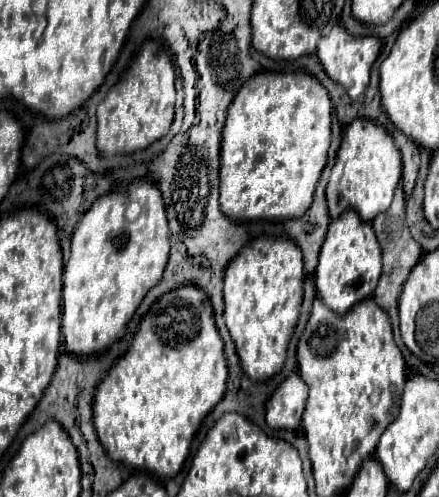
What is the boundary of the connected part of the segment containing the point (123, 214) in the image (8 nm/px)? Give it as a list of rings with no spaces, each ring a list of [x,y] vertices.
[[[133,181],[123,189],[97,199],[97,203],[81,217],[71,237],[71,255],[63,273],[63,343],[65,351],[75,357],[93,357],[107,351],[115,341],[123,339],[127,325],[137,307],[153,289],[167,267],[169,257],[169,227],[161,191],[149,181]]]

